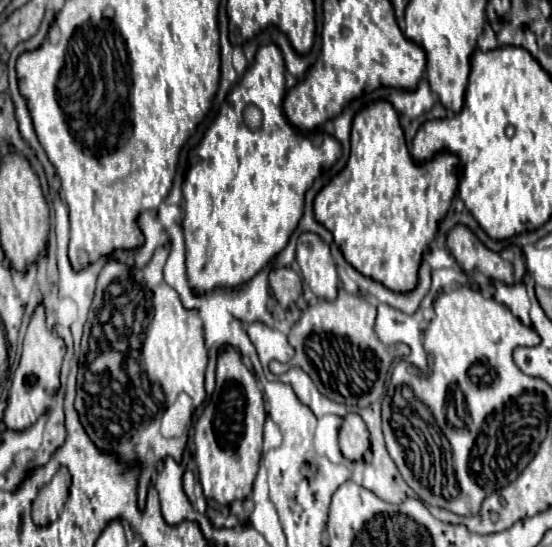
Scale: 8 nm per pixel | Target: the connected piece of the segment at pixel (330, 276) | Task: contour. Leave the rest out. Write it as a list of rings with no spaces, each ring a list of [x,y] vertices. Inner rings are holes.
[[[304,232],[298,238],[296,260],[300,264],[304,282],[318,298],[336,298],[340,280],[328,244],[324,244],[316,234]]]

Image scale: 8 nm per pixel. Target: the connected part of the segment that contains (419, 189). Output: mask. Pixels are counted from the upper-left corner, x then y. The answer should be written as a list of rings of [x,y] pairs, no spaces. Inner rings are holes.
[[[376,102],[356,114],[348,164],[328,186],[320,190],[314,200],[314,214],[316,220],[332,232],[334,242],[348,264],[352,264],[360,274],[376,278],[376,282],[388,286],[388,290],[400,290],[404,294],[404,290],[412,290],[412,286],[416,286],[416,270],[420,268],[422,254],[430,248],[442,218],[450,210],[452,198],[458,190],[458,176],[460,160],[450,152],[440,152],[428,162],[414,162],[404,142],[398,112],[388,102]]]

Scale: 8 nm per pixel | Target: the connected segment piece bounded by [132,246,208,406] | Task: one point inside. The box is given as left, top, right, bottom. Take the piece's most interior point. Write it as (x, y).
(174, 354)

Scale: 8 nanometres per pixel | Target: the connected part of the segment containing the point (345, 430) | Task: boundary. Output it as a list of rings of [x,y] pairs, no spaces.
[[[346,414],[340,428],[340,450],[344,458],[356,462],[370,448],[368,428],[358,414]]]

